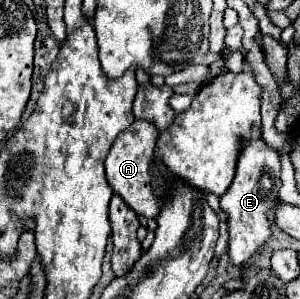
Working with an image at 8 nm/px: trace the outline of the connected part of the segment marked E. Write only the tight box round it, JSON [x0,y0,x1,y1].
[220,141,280,265]

